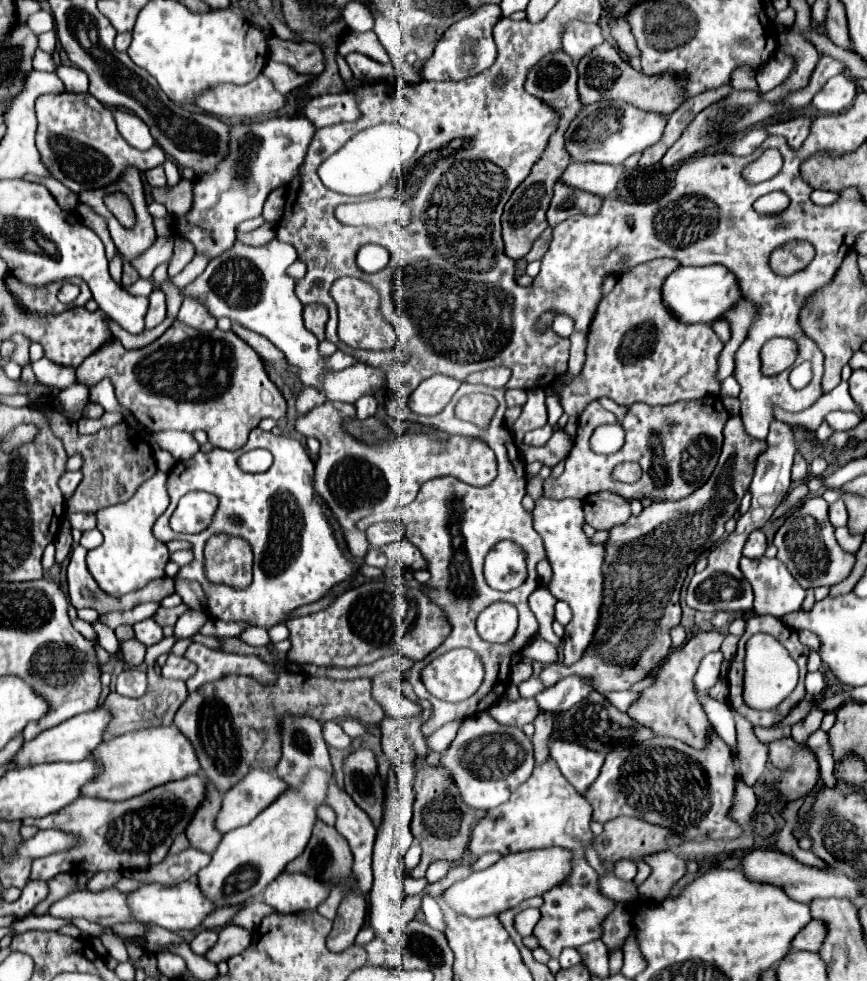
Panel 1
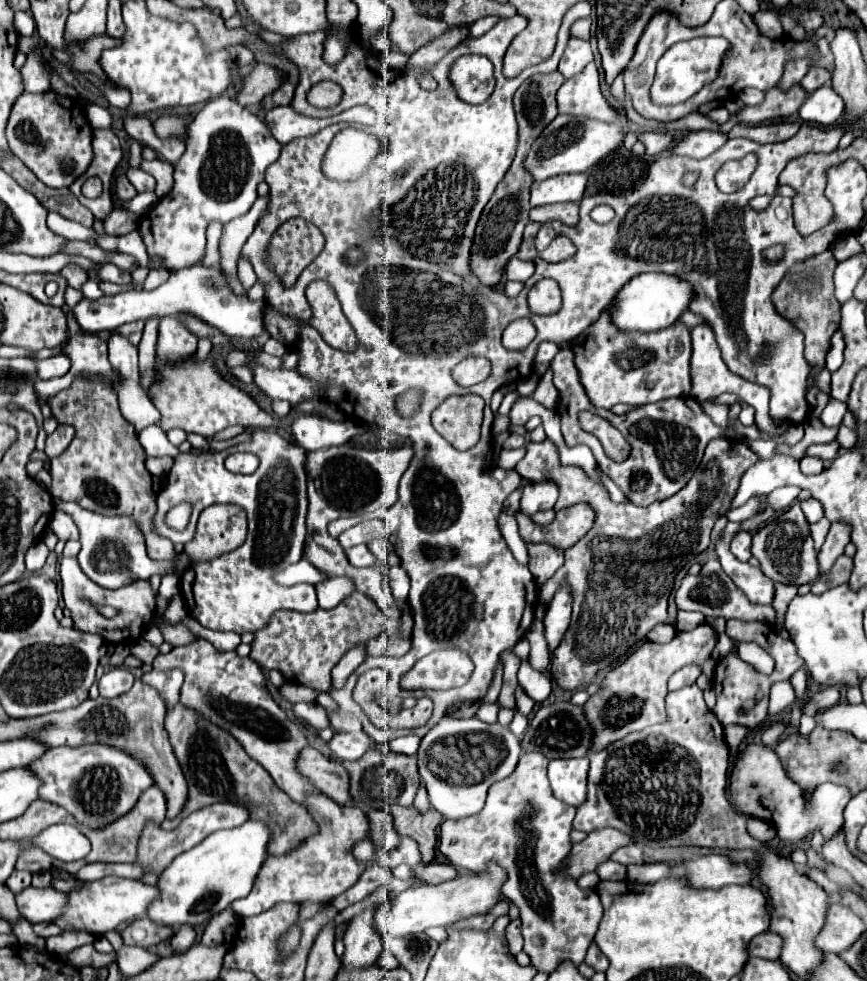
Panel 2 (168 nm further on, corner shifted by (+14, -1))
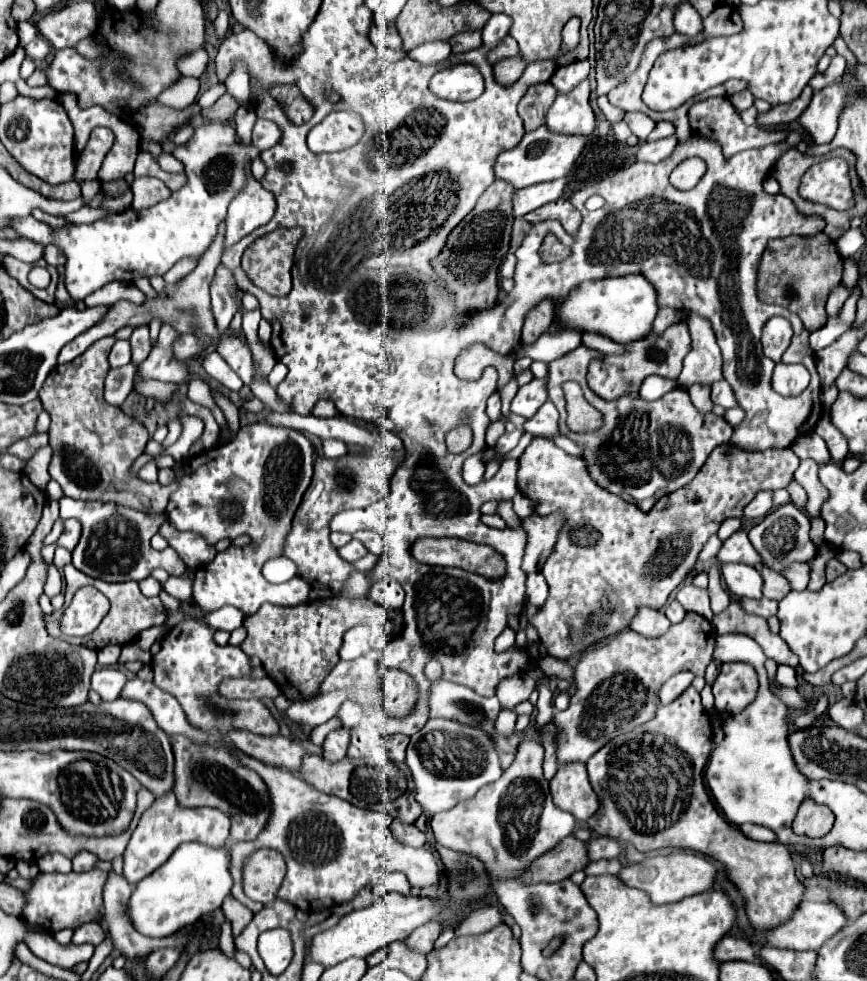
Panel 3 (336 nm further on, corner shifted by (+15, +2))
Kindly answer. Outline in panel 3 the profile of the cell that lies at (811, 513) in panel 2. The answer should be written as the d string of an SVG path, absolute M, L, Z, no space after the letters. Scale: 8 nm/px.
M791 482L787 486L787 492L791 496L791 502L799 508L799 510L805 510L805 502L807 502L807 496L805 496L805 490L797 484L797 482Z

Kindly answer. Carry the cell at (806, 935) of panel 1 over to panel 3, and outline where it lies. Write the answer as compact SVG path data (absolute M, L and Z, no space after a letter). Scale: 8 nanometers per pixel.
M735 936L721 938L721 942L717 942L713 954L717 956L717 962L727 962L727 960L753 962L755 960L755 948L747 940L741 940Z

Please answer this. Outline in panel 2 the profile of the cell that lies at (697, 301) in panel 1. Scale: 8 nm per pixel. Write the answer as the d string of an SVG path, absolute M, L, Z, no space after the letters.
M642 273L632 277L626 287L622 287L614 299L612 307L612 319L614 325L622 331L660 331L676 323L682 313L690 309L690 301L694 299L694 289L688 281L682 281L680 277L666 275L666 273Z

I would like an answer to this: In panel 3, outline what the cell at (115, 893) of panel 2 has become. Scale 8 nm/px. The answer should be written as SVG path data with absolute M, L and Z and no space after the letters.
M103 870L69 872L69 874L39 872L31 882L31 886L25 890L27 904L23 910L23 918L51 932L69 926L81 926L87 922L101 922L99 914L103 912L103 886L105 886Z

